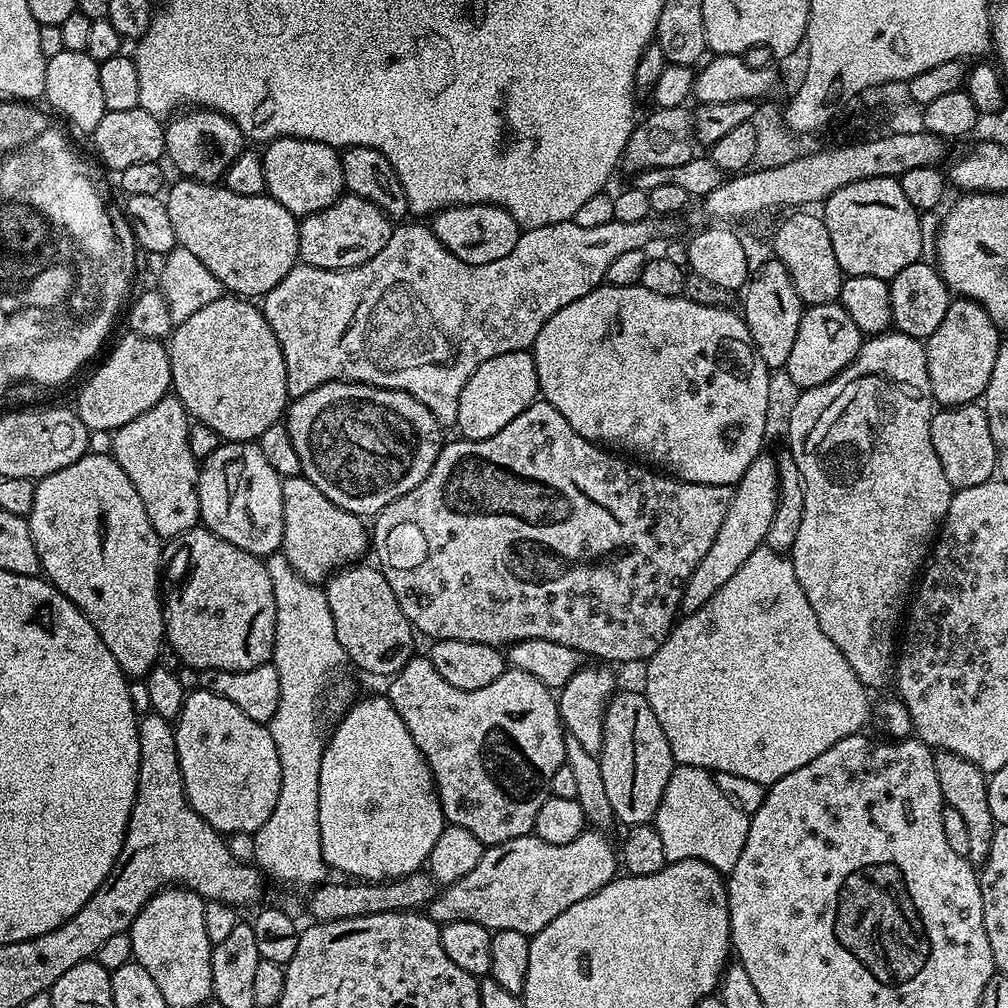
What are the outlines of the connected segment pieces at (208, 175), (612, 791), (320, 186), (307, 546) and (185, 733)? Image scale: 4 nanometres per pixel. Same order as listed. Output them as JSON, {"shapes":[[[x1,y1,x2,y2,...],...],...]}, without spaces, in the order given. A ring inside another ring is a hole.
{"shapes":[[[199,106,180,110,167,121,164,129,164,151,167,159,172,159,174,167,181,177,197,180,203,184,223,181,226,170,238,154,246,150,246,141,242,130,229,116,215,112,213,108]],[[617,691,608,702,608,709,604,715,604,737,600,751,600,765,602,766,602,782,606,786,606,794,610,798,612,815,624,826,647,824,655,821,656,811,662,802,662,794,666,794,666,786,670,782,670,774,678,767,672,757,670,742,666,742,666,734,662,734,662,726,650,710,650,702,643,691]],[[279,136,277,140,267,141,263,149,264,169,266,170,266,192,273,200,277,200,286,210,290,210,293,216,303,218,314,214,318,210,326,210,335,200,345,195,344,175,342,174,342,162,340,152,328,144,303,140,293,136]],[[290,476,284,480,282,486,282,498,284,499,284,542,282,545,282,553,289,560,290,566,301,576,304,580,308,580,309,583,314,585,323,585,327,581,328,577,332,575,334,570,339,570,345,566,351,565,353,562,359,561,360,556,365,551,366,553,370,548,370,528,367,523,361,517,356,516,353,512,347,512,338,507,334,502,330,502,326,498,326,494,322,494,322,490,318,490,318,486,314,486,309,480,303,476]],[[203,690,189,691,184,697,180,717,174,721,176,729,176,753,184,783,184,796,188,804,215,832,256,833,271,814,278,802,279,786,282,784,282,769,278,750,271,738,267,724,254,722,254,718,242,714,230,698]]]}

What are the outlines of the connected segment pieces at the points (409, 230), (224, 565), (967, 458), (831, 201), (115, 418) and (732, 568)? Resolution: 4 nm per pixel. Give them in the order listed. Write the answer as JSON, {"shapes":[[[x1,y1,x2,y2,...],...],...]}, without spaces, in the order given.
{"shapes":[[[649,218,642,222,630,222,629,224,611,220,606,222,606,226,578,226,571,220,567,220,561,224,538,226,521,231,514,250,510,250,510,254,506,254,506,258,498,258,498,262,486,262,485,264,462,262,462,258,450,254,450,250,446,250,446,246,442,246,442,242,438,242,431,227,424,225,423,228,420,225,423,223,420,222,412,222,416,224,404,222,393,227,390,242,386,242,386,246,382,246,382,250,378,250,378,254,374,254,374,258,353,268,315,268,303,262,297,263,296,267,290,270,290,274,286,274,286,278,282,278,282,282,278,282,278,286,274,286,274,290,270,290,262,298,262,311,266,322,270,322,274,334,282,346,282,358,286,362,288,395,295,398,302,394,310,394,310,390,314,390,326,382,350,380,356,374,352,372,361,372,364,375,361,377,366,378,367,383,373,384,376,388,405,392,418,402,422,402,422,406,426,406,426,410,430,410,430,414,434,414,441,429,455,429,458,418,458,398,462,394,462,386,466,386,466,382,470,382,470,374,474,374,474,370,478,370,478,366,482,366,482,362,486,362,490,358,498,358,498,354,531,349,532,345,536,343,542,326,546,326,549,318,558,314,558,310,562,310,562,306,570,306,570,302,578,302,578,298,590,294,592,288,601,287,605,283,610,265,614,263,614,258,618,258,618,254,626,254,626,250,649,247,648,243,660,232,660,228,655,222,657,223,655,219]],[[197,526,180,536,171,537,170,544,188,551,188,573,177,592,167,593,164,630,167,647,178,654,181,665,203,670,254,670,272,659,275,634,274,588,265,561,246,550,238,550,230,542,218,538,209,528]],[[979,403,960,404,956,408,941,407,930,422,930,442,934,442,934,454,938,454,938,462,942,462,942,474,946,474,953,489,982,486,982,482,991,480,997,475,994,438,990,438,990,422]],[[897,177,866,178,850,182,850,186,842,186,842,190,830,194,823,201,822,215,826,230,830,230,834,258,838,258,841,272,848,276,869,276,891,282,902,270,906,270,906,266,921,259,920,251,924,248,924,232,920,229,922,216,914,206,910,206,906,194,902,194,902,186]],[[127,334,112,348,112,353,96,368,96,373,80,388,80,397,74,403,74,411,82,423,91,431,108,431,115,433,117,428,126,426,126,422,134,422,138,414,146,414,162,397,169,395,172,387,168,349,159,340,142,338,135,334]],[[761,454,746,466,746,474,742,474,739,484,735,485,730,510,722,522,722,530,718,530,718,538,714,538,710,550,706,550,706,558,694,566,694,574,684,587,684,593,680,599,680,612,687,614,697,612,726,582,730,582,730,577,739,570,742,562,754,554,768,539,770,522,774,522,774,510,778,506,778,490,780,489,780,479,778,478,777,457]]]}

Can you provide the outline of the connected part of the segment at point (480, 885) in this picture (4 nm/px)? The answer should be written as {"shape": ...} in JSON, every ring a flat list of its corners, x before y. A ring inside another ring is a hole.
{"shape":[[586,830,562,846,542,842,535,834,485,847,482,858,466,878,441,887,426,915,443,926,450,922,478,922,492,932,518,930,535,934,562,910,590,898,618,875,618,848,600,830]]}

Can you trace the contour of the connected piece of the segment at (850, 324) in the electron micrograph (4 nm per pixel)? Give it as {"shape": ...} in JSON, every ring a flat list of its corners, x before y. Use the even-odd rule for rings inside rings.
{"shape":[[813,304,805,307,804,317,798,326,798,338,790,349,786,373,797,384,797,389,813,388,830,382,858,354,862,333,854,326,854,318,846,314,841,304]]}

